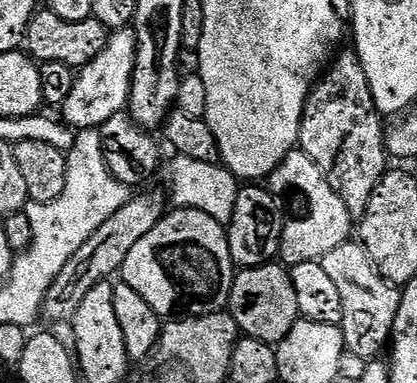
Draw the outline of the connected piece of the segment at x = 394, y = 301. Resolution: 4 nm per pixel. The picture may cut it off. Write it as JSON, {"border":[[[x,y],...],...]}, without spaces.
{"border":[[[348,239],[341,247],[333,247],[329,255],[322,260],[325,271],[339,288],[341,300],[345,306],[343,316],[343,344],[346,352],[375,359],[384,352],[385,346],[391,340],[393,323],[397,319],[397,307],[401,296],[400,290],[391,282],[386,281],[377,271],[373,259],[365,251],[358,240]]]}

